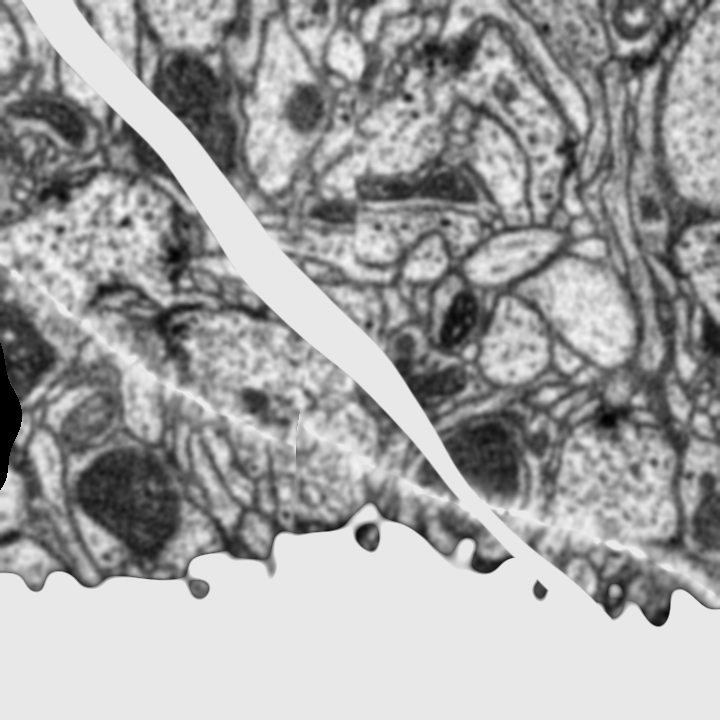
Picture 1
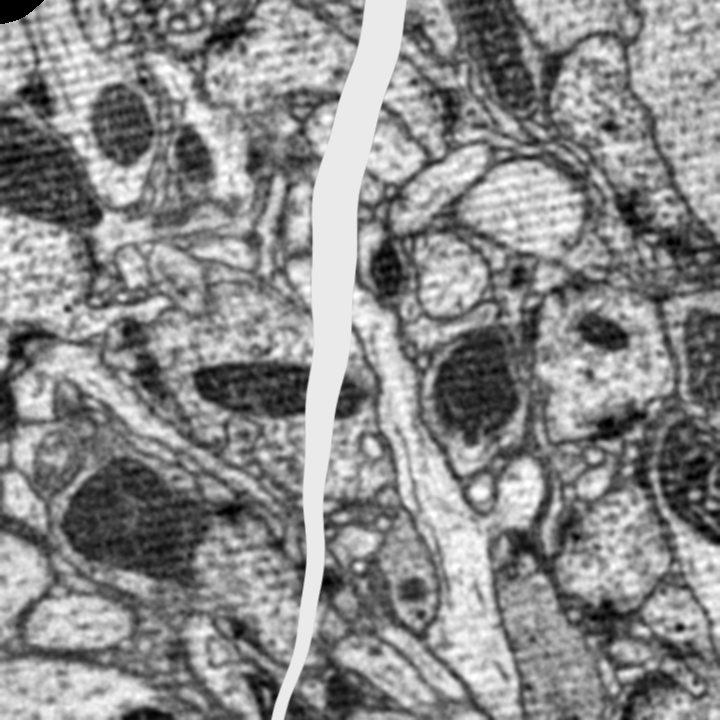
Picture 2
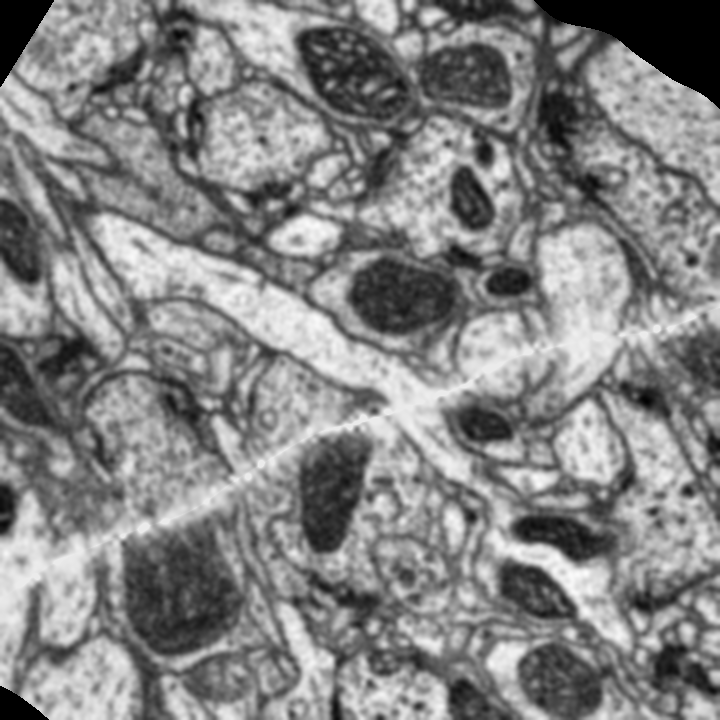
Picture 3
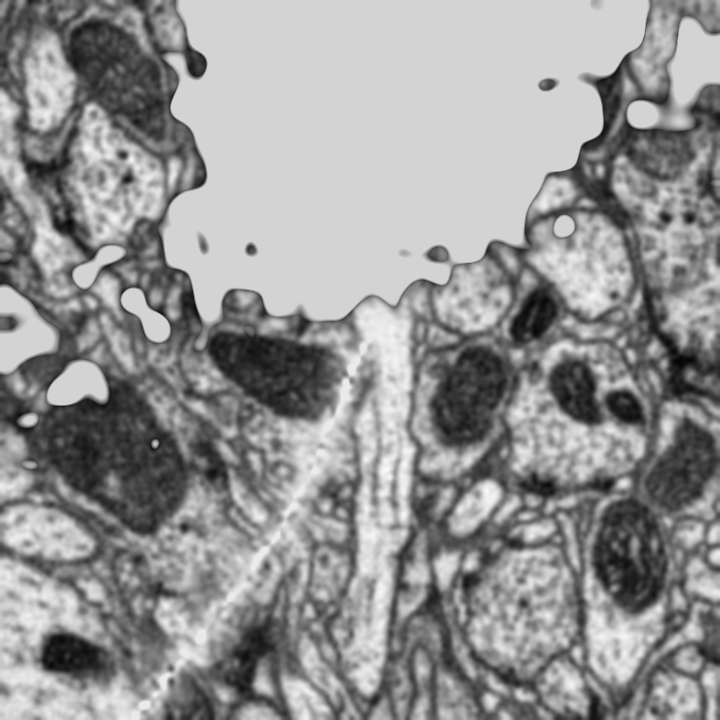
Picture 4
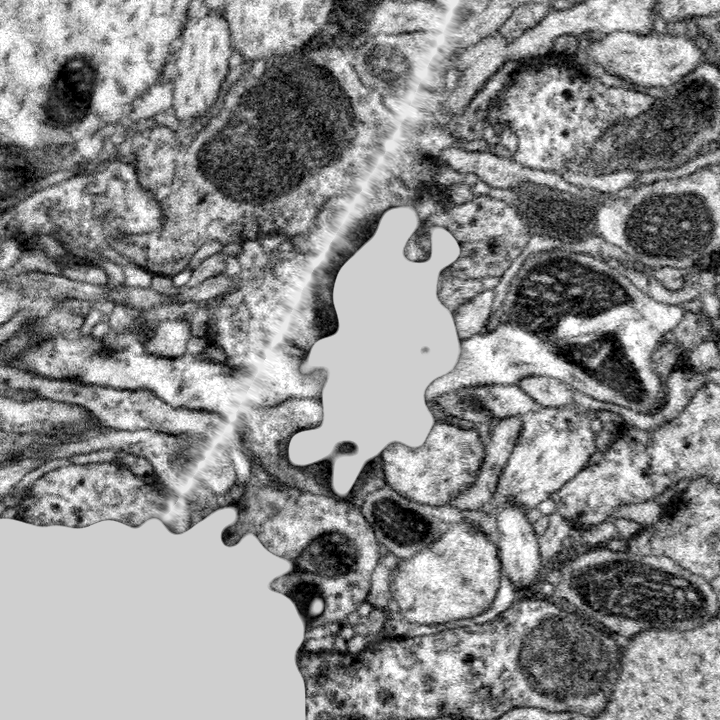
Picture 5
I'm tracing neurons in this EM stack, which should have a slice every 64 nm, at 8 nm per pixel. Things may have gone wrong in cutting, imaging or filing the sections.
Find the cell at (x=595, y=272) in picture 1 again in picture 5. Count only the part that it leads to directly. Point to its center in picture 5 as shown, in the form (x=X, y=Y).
(x=458, y=577)

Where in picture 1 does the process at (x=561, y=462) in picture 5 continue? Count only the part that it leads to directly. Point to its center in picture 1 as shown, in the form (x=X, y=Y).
(x=497, y=158)

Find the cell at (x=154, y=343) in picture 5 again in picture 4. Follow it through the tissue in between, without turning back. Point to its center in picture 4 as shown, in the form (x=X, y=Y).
(x=326, y=530)

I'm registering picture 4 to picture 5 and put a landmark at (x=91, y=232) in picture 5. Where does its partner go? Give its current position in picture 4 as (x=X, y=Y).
(x=235, y=619)

